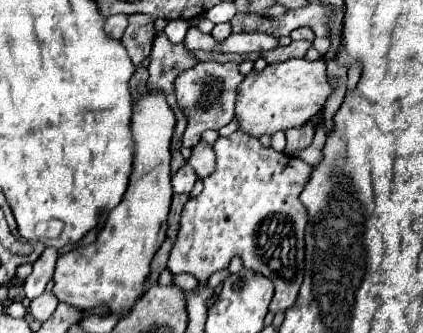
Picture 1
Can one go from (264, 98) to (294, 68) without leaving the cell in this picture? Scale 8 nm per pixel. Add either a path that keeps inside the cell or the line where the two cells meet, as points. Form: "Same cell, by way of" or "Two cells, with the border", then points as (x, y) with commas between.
Same cell, by way of (280, 82)

